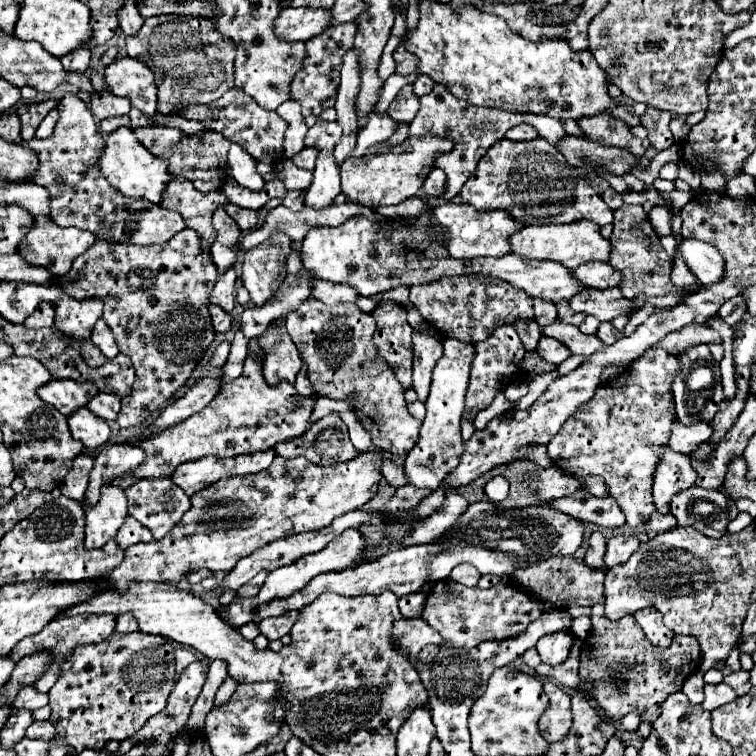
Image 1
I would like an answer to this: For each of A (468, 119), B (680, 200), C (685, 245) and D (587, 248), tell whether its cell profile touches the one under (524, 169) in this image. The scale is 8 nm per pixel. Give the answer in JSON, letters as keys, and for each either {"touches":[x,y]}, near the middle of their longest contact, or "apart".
{"A":{"touches":[476,166]},"B":"apart","C":"apart","D":{"touches":[564,223]}}

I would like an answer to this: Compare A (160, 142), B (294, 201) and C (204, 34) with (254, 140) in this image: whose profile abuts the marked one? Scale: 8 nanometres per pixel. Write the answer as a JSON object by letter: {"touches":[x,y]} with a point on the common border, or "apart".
{"A":{"touches":[220,133]},"B":"apart","C":{"touches":[203,103]}}

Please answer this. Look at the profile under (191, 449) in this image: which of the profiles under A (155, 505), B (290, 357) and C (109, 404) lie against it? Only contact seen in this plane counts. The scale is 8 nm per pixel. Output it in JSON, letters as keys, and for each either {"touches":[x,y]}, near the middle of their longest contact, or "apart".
{"A":{"touches":[146,477]},"B":{"touches":[266,378]},"C":"apart"}

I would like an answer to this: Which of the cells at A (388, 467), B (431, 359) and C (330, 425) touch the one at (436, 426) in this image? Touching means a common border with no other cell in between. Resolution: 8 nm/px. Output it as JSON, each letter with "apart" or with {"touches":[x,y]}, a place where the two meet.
{"A":{"touches":[404,474]},"B":{"touches":[434,368]},"C":"apart"}

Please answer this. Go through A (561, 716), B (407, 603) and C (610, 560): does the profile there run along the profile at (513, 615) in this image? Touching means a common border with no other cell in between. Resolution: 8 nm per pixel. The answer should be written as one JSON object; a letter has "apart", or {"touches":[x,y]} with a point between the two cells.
{"A":"apart","B":{"touches":[424,604]},"C":"apart"}

